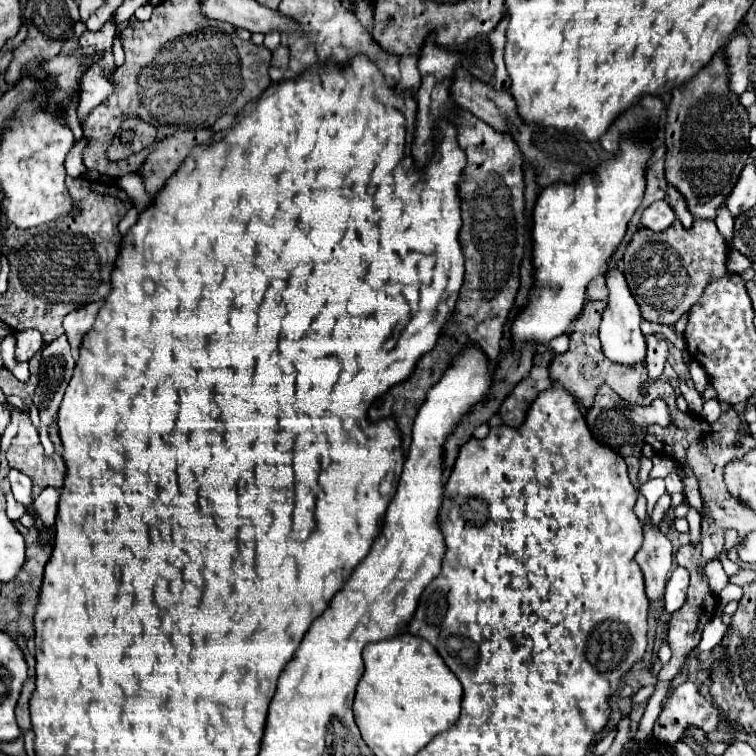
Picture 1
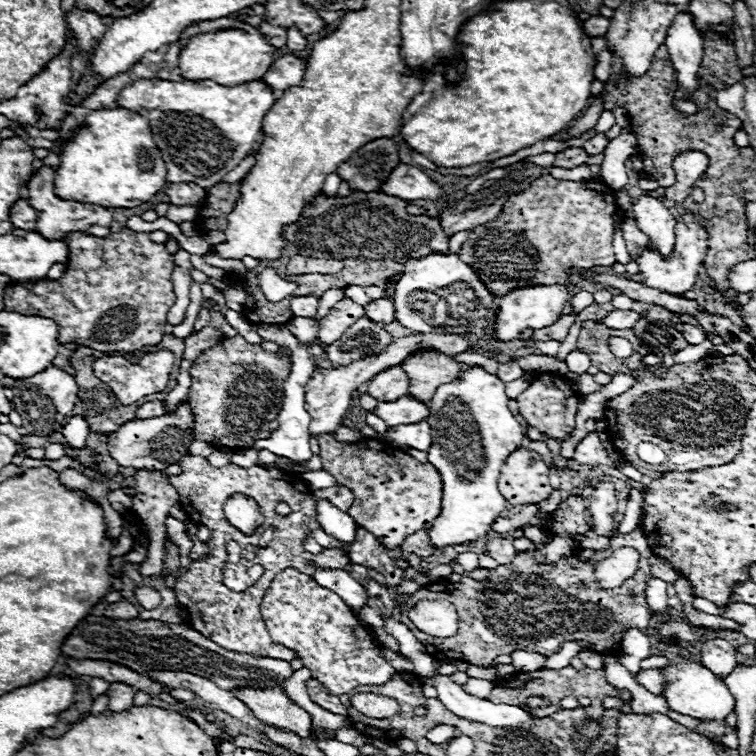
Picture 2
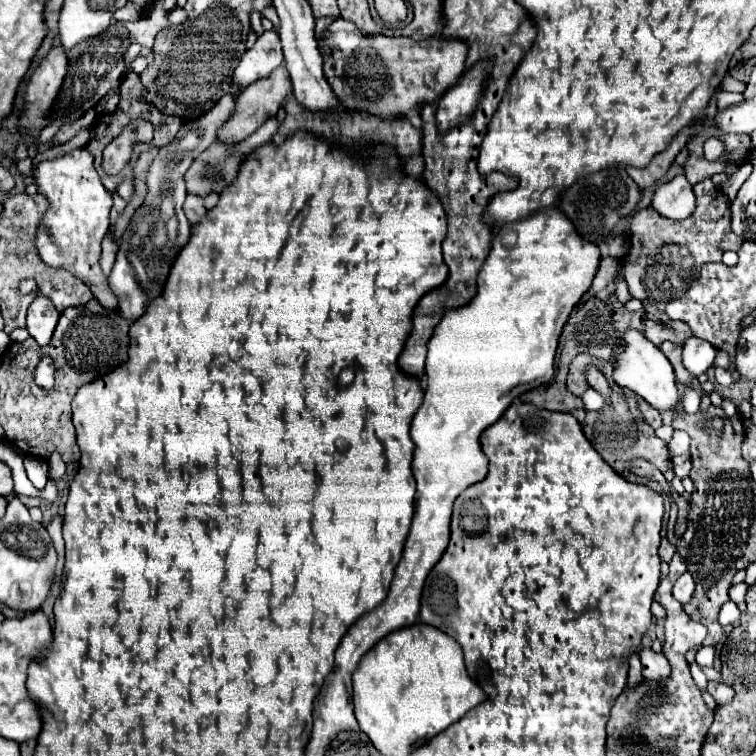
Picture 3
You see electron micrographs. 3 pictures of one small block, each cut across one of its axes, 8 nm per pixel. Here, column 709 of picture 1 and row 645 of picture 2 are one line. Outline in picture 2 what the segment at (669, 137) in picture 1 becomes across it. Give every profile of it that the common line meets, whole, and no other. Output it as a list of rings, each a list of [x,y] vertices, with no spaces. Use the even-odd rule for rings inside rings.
[[[86,616],[72,634],[64,640],[62,652],[70,658],[78,660],[110,660],[138,674],[146,674],[150,670],[184,670],[194,672],[198,676],[206,676],[214,680],[220,688],[280,688],[290,676],[292,666],[286,660],[270,660],[256,658],[242,652],[224,650],[212,640],[204,638],[188,624],[166,624],[158,620],[112,620],[106,616]]]

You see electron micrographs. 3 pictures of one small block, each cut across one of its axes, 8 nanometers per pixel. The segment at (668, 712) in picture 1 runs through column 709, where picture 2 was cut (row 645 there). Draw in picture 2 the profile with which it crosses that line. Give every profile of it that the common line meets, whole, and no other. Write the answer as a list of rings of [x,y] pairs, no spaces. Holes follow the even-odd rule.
[[[714,638],[714,640],[706,640],[700,646],[700,656],[702,656],[702,664],[706,668],[710,668],[716,676],[724,678],[726,674],[730,674],[736,668],[736,660],[734,660],[734,646],[722,638]]]

